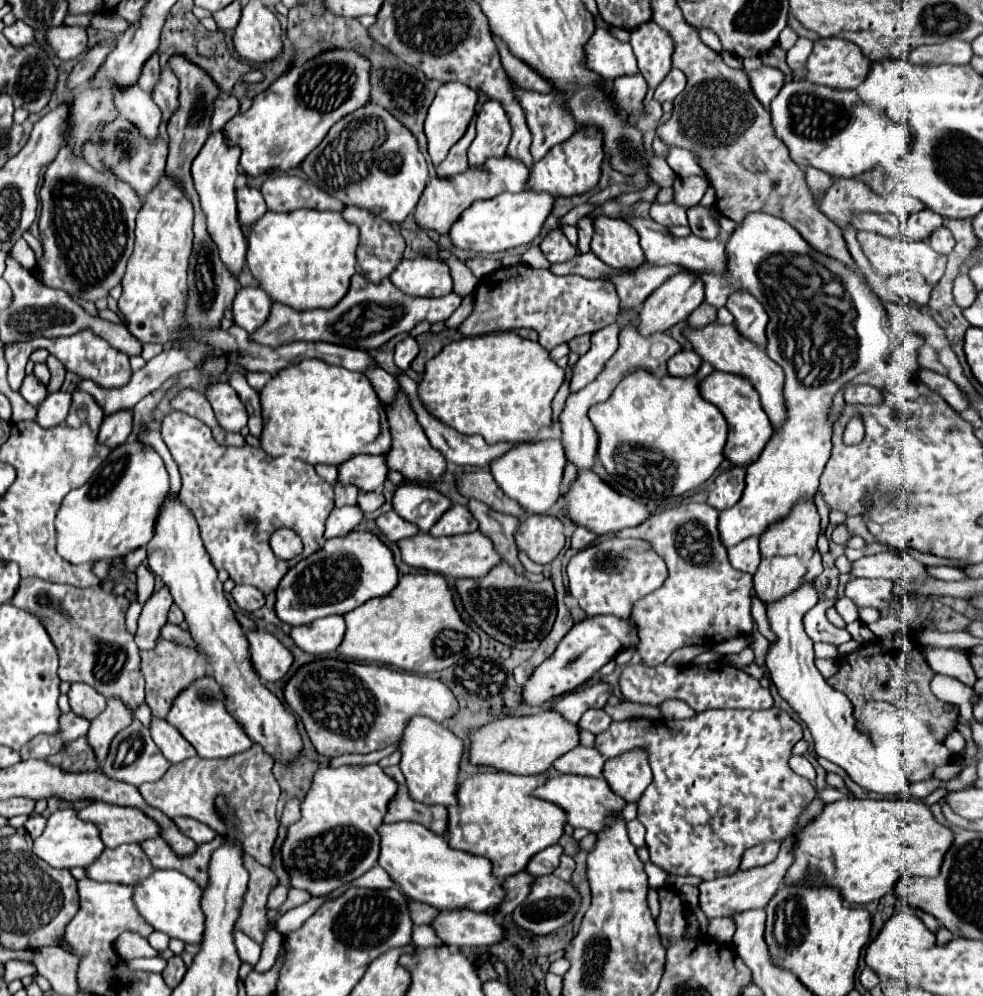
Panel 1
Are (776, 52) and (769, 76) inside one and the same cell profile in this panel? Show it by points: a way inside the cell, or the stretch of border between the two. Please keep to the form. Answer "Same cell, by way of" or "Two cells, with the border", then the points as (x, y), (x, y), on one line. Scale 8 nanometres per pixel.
Two cells, with the border (763, 64), (769, 65), (770, 67), (777, 67), (778, 69), (781, 69), (781, 71), (785, 73), (785, 83)

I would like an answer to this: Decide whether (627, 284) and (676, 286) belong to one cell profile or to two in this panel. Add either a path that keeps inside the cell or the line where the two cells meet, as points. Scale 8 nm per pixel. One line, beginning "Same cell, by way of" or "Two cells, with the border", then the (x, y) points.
Two cells, with the border (638, 310), (644, 303), (644, 298), (649, 296), (655, 289), (658, 289), (667, 279), (676, 274), (691, 271)

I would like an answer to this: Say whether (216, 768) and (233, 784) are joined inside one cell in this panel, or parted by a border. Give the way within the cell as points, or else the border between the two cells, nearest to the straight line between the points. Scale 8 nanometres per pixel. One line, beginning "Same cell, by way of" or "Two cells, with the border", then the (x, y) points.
Same cell, by way of (227, 775)

